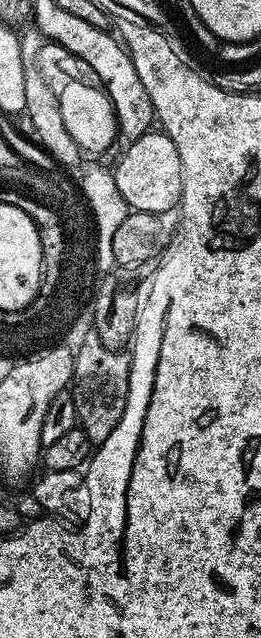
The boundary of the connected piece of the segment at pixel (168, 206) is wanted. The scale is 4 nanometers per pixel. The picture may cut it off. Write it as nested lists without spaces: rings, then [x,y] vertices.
[[[163,130],[141,131],[136,141],[115,161],[118,193],[133,212],[171,213],[179,205],[182,190],[182,162],[174,142]]]

